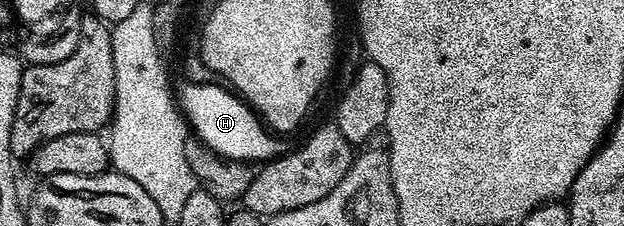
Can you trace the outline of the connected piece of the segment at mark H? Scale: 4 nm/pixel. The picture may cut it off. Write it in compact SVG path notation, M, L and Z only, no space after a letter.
M184 82L181 85L181 88L179 85L175 89L174 95L185 121L198 139L220 156L245 162L257 162L256 160L267 162L285 155L286 147L284 148L283 142L280 141L283 139L273 135L262 123L259 115L235 91L216 82L210 84Z

